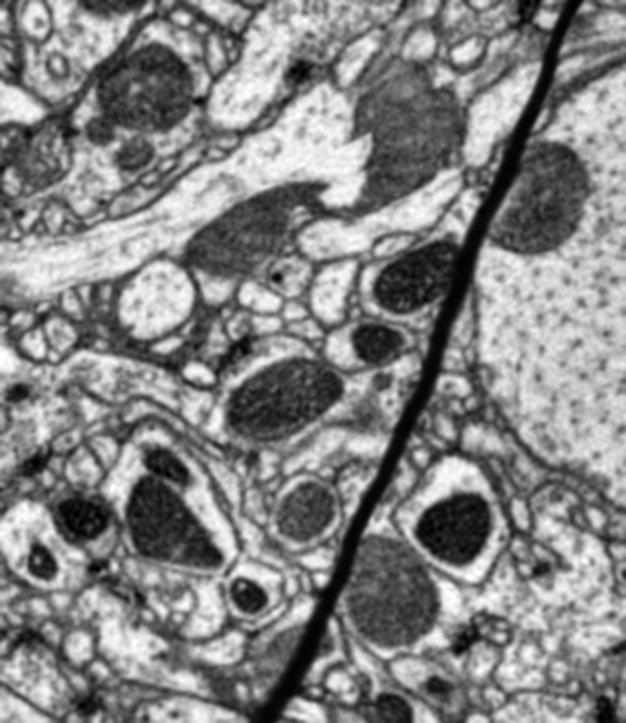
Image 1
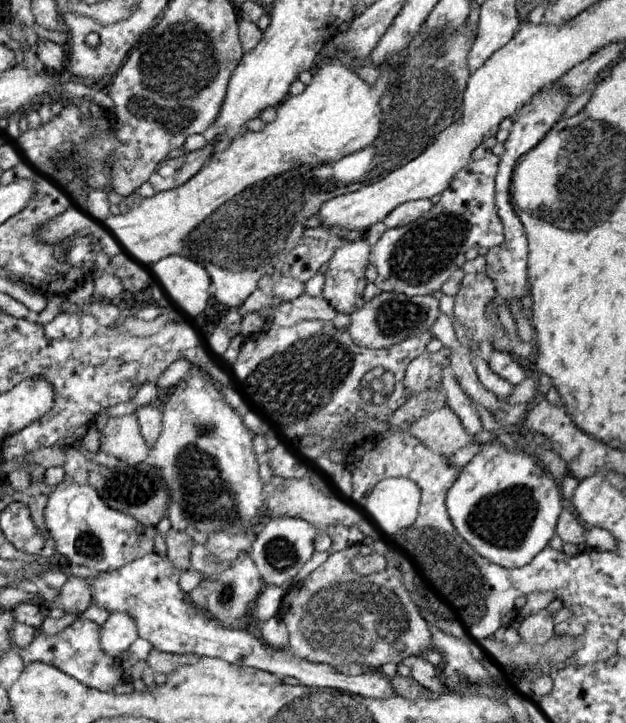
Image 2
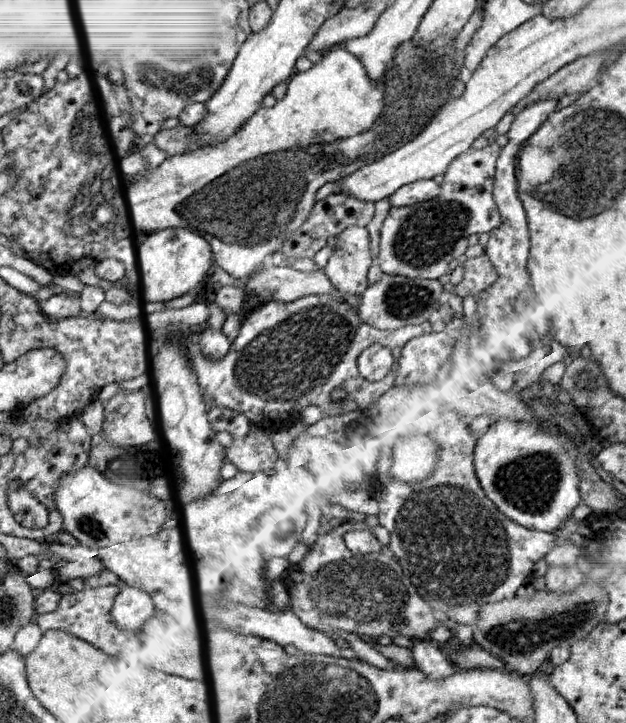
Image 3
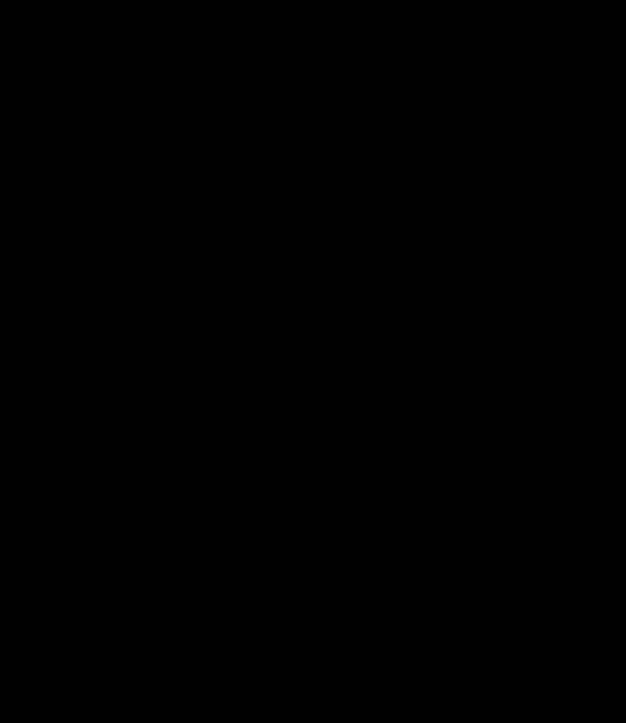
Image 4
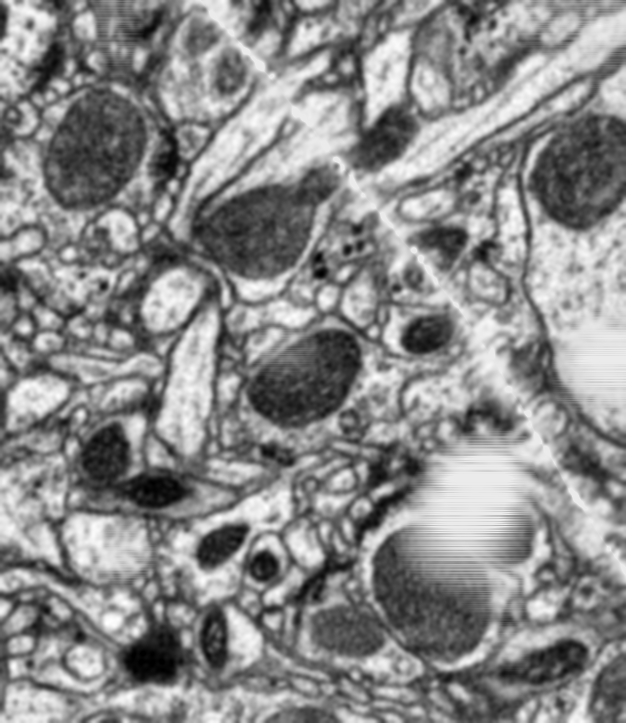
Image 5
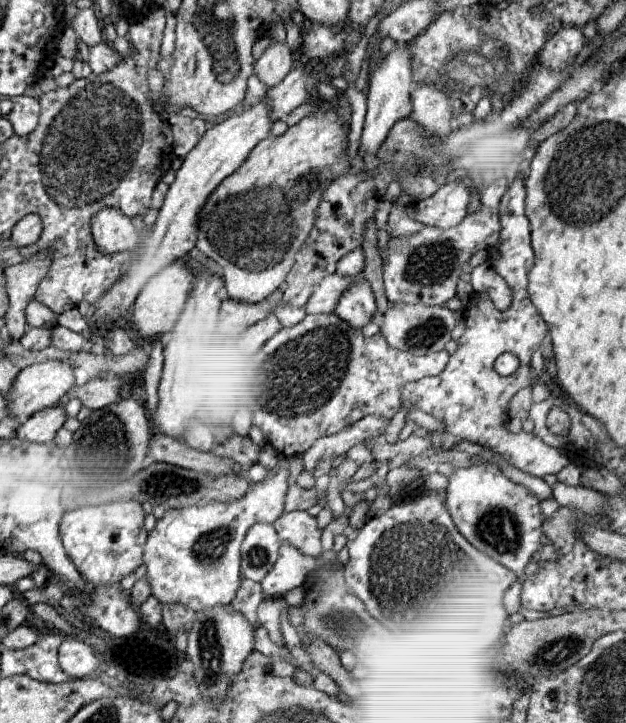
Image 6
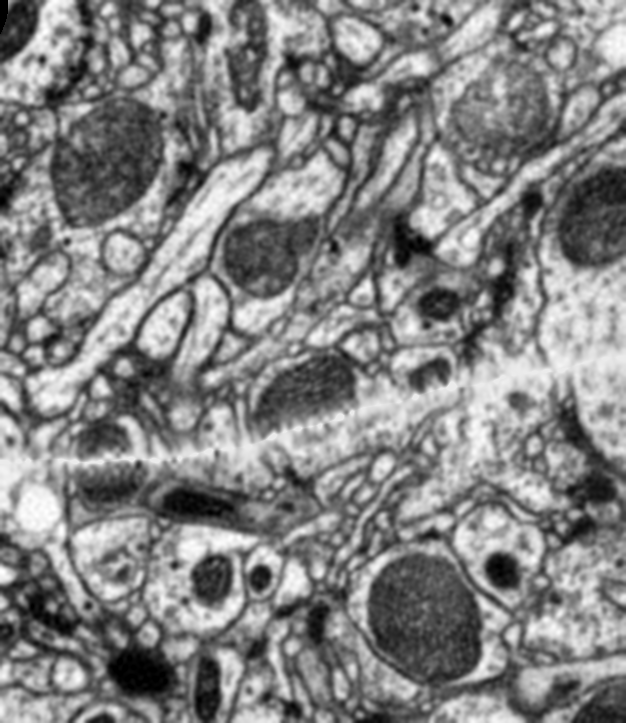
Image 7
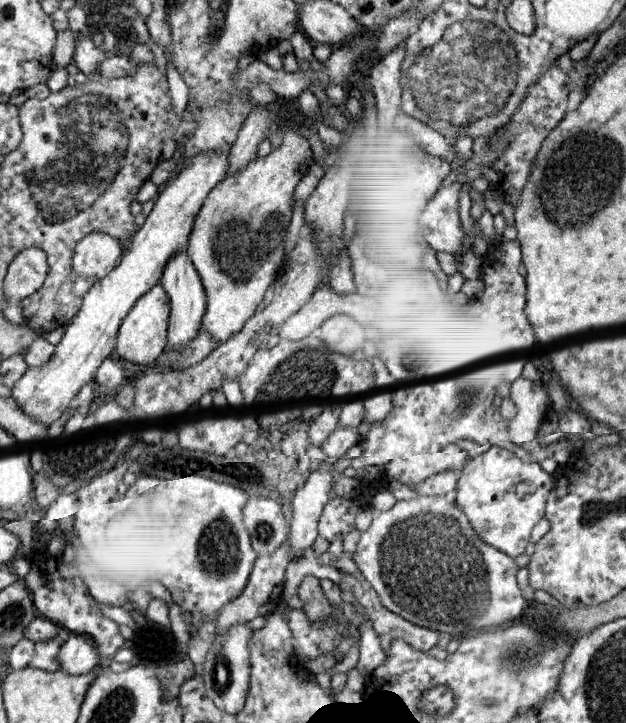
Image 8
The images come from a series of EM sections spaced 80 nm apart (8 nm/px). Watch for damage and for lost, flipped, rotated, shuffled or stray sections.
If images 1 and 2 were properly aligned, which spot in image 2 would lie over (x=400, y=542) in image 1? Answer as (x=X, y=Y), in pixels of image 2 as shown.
(x=448, y=533)

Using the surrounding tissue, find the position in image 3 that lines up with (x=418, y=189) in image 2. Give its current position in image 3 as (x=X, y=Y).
(x=420, y=172)

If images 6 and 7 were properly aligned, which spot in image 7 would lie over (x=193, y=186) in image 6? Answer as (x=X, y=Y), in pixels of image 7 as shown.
(x=207, y=209)

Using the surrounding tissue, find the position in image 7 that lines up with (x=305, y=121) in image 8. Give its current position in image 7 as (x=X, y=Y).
(x=337, y=142)

